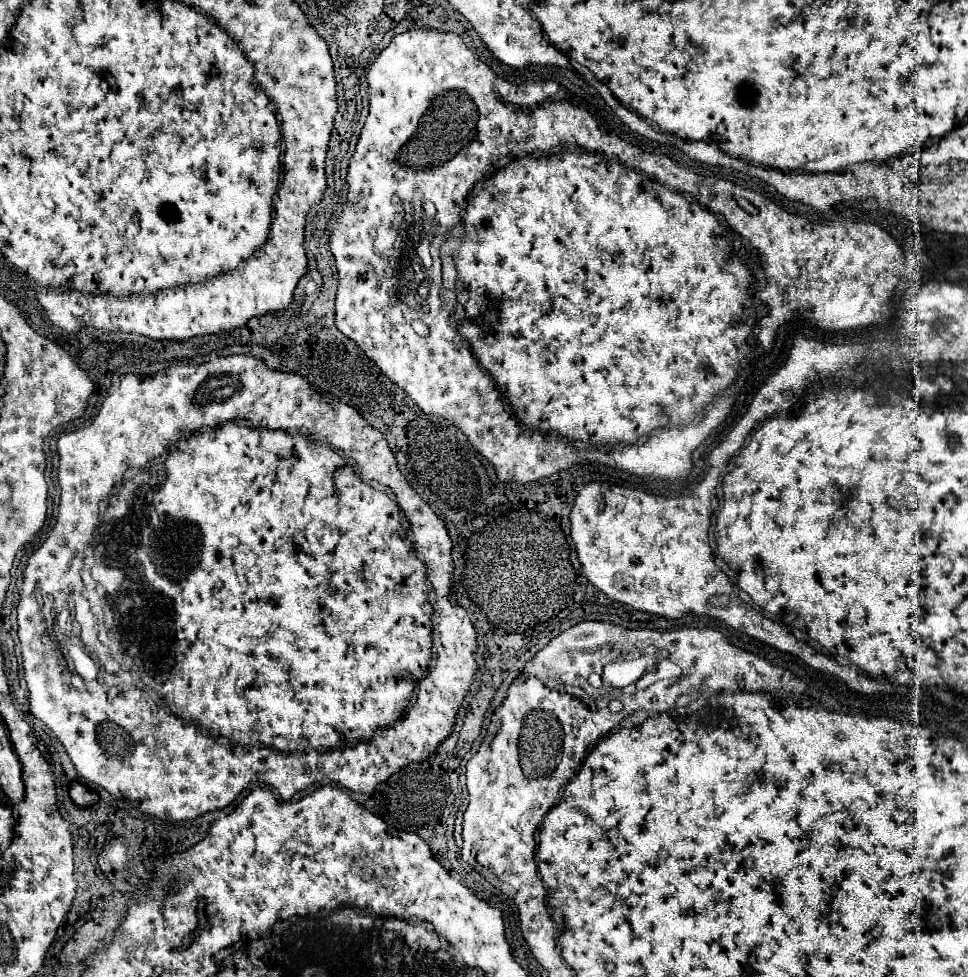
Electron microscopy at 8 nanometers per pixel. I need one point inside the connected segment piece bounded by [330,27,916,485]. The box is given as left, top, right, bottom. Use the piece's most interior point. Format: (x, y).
(603, 304)

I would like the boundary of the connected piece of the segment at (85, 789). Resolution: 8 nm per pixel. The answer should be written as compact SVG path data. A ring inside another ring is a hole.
M72 783L72 787L70 787L70 797L72 797L72 801L74 801L78 807L90 807L90 805L94 805L94 803L100 801L98 793L96 793L92 787L84 785L84 783Z

